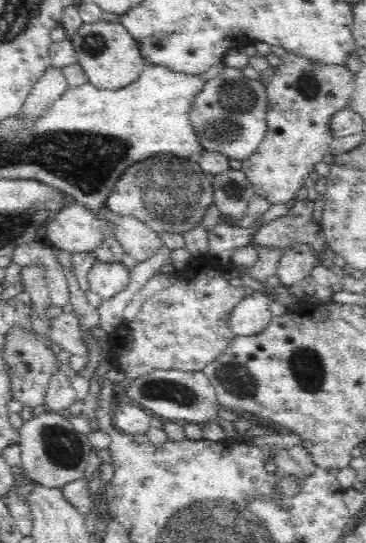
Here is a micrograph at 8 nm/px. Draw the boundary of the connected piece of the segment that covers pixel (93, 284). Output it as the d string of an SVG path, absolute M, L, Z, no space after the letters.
M95 261L88 273L89 290L109 300L124 292L130 284L130 272L122 263Z

